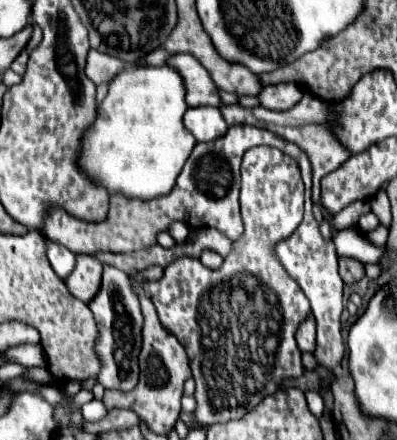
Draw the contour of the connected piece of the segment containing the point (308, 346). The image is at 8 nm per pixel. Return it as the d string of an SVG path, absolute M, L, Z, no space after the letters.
M309 313L307 319L297 329L297 345L301 351L313 351L315 349L315 327L317 327L317 323L315 323L313 315Z

